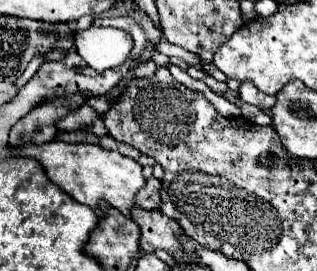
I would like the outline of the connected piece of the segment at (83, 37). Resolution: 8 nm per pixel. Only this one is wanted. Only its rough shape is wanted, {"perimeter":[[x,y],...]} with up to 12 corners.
{"perimeter":[[113,27],[75,35],[75,49],[95,71],[121,65],[131,37]]}

